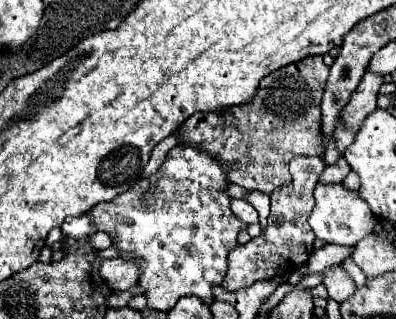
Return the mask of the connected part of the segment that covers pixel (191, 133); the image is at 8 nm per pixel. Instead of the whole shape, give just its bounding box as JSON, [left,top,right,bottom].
[181,56,329,194]

